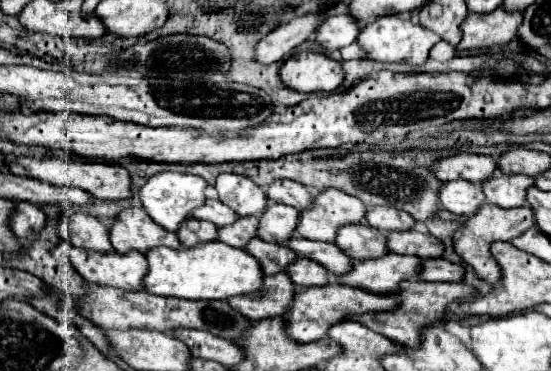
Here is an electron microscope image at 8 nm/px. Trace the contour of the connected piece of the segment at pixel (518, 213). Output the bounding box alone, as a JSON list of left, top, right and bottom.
[452,203,534,283]

